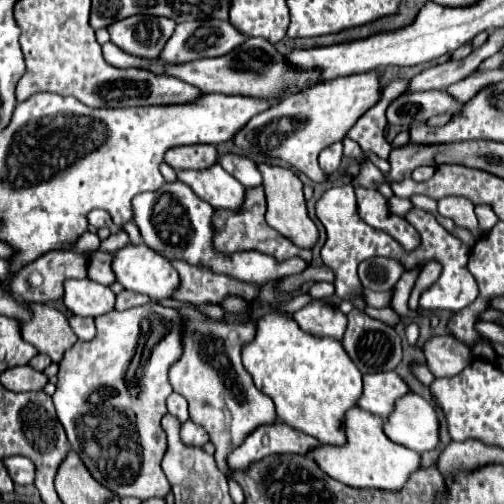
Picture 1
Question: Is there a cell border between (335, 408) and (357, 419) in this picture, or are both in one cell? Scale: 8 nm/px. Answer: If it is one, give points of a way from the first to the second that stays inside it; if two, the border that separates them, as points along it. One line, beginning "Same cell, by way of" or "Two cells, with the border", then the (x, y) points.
Two cells, with the border (322, 445), (343, 447), (347, 443), (344, 425), (344, 423), (346, 423), (346, 415), (348, 411), (351, 411), (353, 408), (358, 407)

